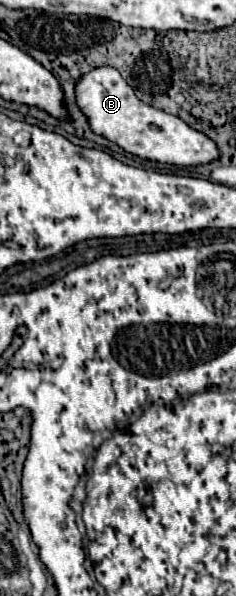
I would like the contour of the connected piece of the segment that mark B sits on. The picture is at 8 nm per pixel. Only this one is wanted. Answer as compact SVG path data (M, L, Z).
M98 67L84 73L74 85L76 105L86 115L92 133L106 137L124 151L148 161L172 163L172 165L204 165L218 159L218 147L204 133L192 129L176 115L142 103L132 87L122 79L114 67Z

